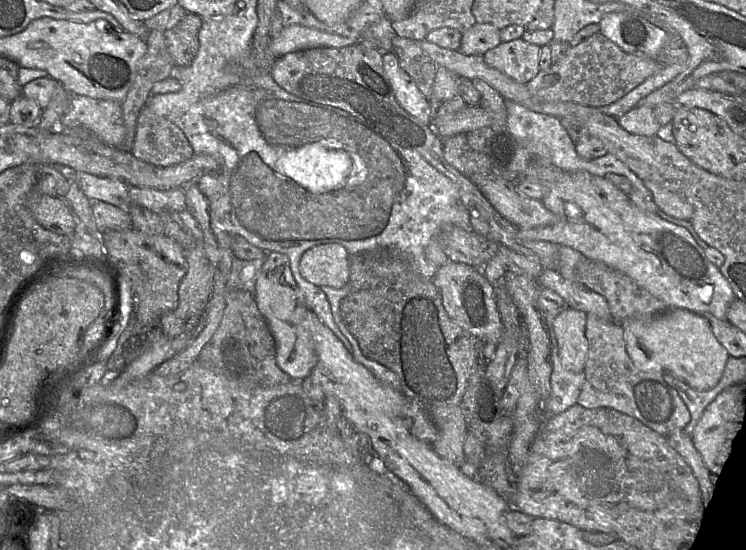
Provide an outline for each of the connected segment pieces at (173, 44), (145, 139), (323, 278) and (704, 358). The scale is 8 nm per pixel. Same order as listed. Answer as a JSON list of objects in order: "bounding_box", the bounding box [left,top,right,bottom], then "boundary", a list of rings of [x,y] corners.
[{"bounding_box":[164,13,202,67],"boundary":[[[194,13],[185,17],[173,28],[164,31],[166,47],[175,67],[189,66],[199,50],[198,33],[202,18]]]},{"bounding_box":[131,106,194,167],"boundary":[[[144,106],[137,118],[131,154],[154,166],[168,167],[190,159],[194,152],[178,126]]]},{"bounding_box":[300,243,350,289],"boundary":[[[339,243],[314,246],[303,254],[300,271],[315,286],[341,289],[350,279],[349,254]]]},{"bounding_box":[621,308,730,390],"boundary":[[[668,308],[652,316],[628,318],[621,326],[627,352],[637,368],[672,374],[699,390],[710,389],[719,382],[730,357],[713,334],[707,318],[684,308]]]}]

